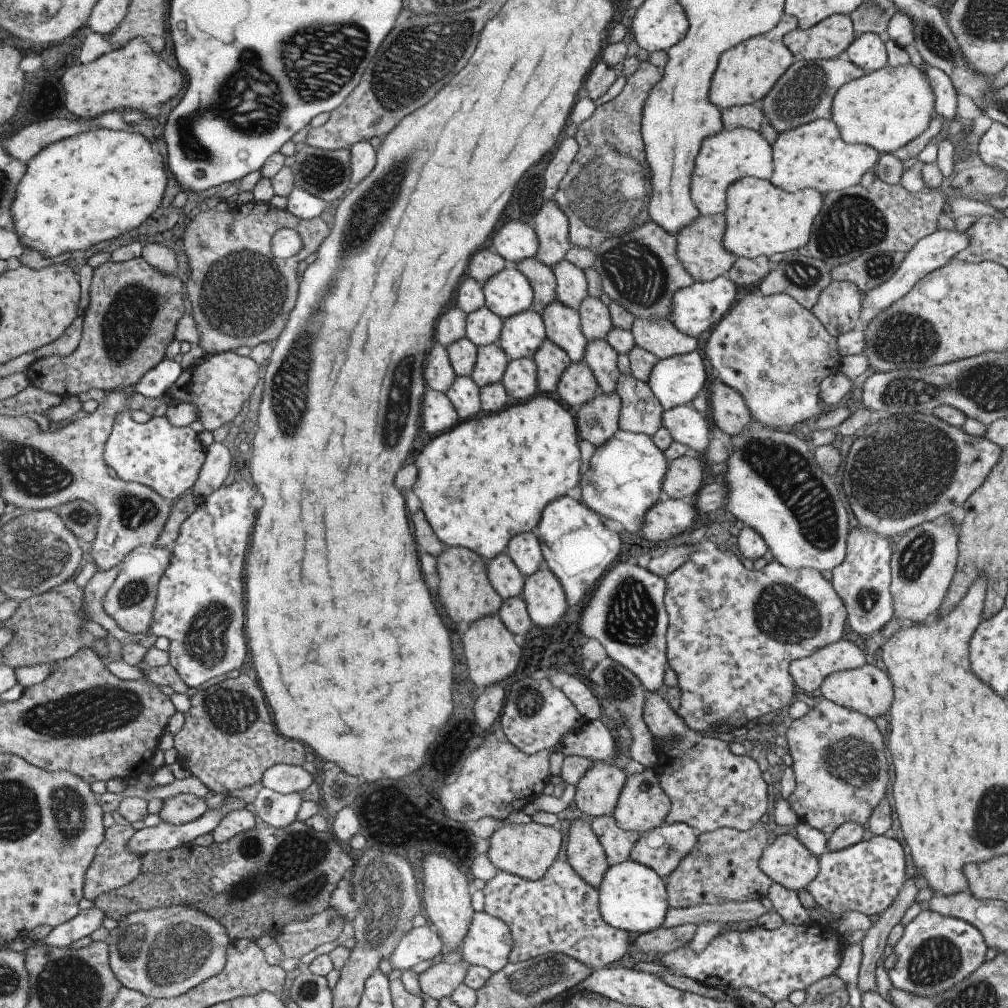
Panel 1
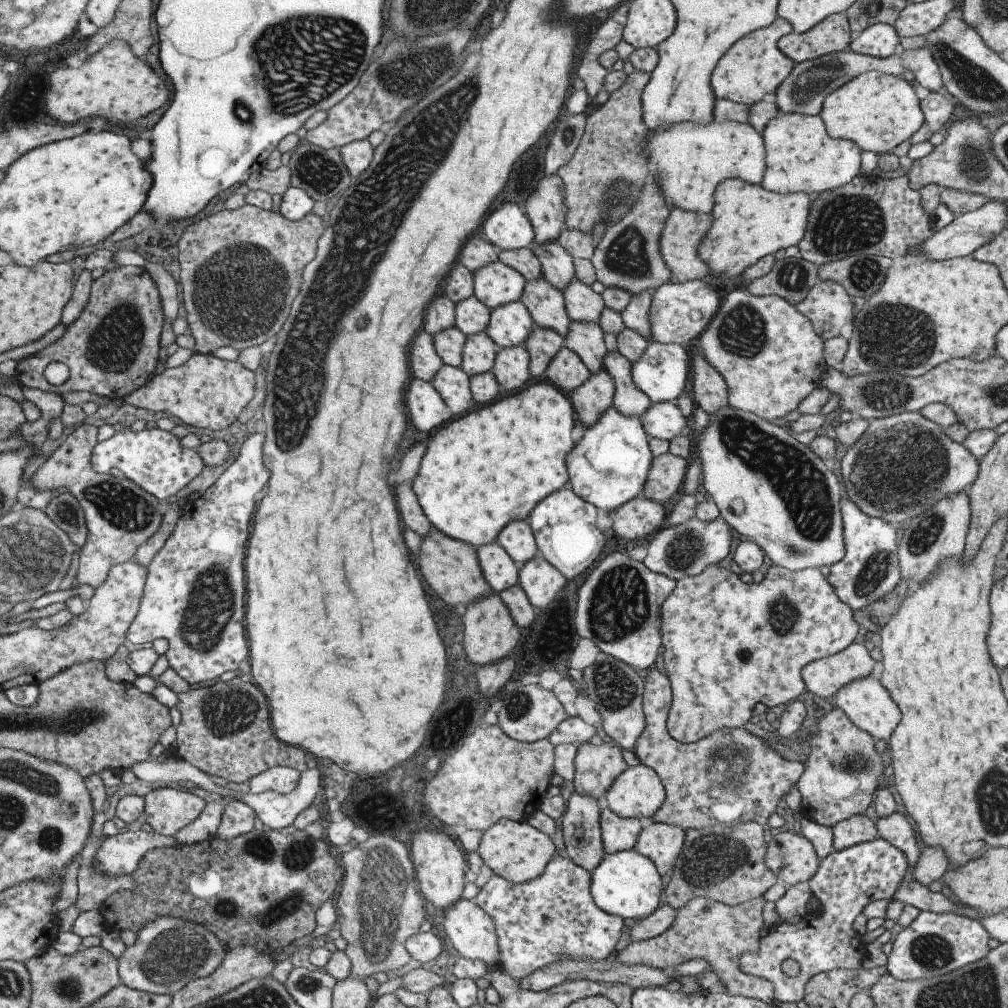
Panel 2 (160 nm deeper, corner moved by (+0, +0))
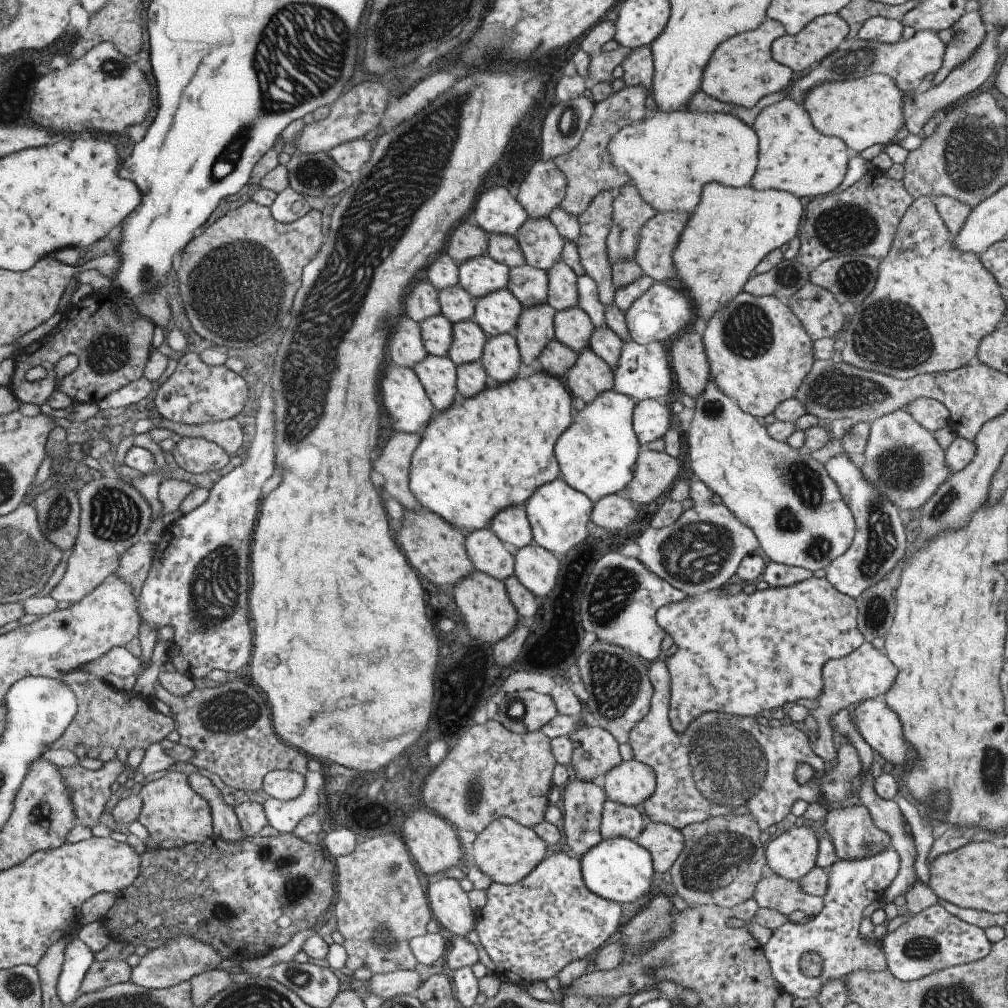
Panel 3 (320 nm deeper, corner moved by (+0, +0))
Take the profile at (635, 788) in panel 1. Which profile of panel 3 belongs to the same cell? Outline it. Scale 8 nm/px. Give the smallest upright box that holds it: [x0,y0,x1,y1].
[601,759,656,808]

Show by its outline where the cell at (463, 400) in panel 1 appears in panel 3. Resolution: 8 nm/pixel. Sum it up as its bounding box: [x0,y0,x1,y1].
[412,355,458,411]

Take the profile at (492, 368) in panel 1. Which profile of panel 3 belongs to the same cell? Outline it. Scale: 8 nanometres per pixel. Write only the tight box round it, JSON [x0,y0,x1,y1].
[447,320,487,366]

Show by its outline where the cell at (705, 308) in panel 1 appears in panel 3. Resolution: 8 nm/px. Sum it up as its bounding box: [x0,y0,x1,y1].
[625,284,695,344]

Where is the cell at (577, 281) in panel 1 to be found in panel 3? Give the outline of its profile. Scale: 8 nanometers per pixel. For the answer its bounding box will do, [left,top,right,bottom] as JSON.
[513,218,564,272]

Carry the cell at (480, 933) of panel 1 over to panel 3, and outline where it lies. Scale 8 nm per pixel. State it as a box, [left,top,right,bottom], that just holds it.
[426,878,476,938]

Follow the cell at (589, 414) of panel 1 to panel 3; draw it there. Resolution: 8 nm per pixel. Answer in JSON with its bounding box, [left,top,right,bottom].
[565,347,613,404]

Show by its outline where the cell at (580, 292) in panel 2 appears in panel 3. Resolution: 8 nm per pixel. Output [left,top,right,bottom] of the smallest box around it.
[546,261,577,312]

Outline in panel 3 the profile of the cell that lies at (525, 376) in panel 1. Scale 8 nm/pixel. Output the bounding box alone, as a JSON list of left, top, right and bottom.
[478,333,520,384]

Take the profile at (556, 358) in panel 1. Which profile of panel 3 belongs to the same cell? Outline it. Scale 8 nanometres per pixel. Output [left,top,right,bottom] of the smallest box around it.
[513,302,554,365]

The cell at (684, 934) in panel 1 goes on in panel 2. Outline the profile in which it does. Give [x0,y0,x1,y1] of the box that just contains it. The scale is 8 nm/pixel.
[615,896,773,1004]

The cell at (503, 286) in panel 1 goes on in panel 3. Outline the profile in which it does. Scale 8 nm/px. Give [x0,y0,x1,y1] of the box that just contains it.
[457,254,509,299]

